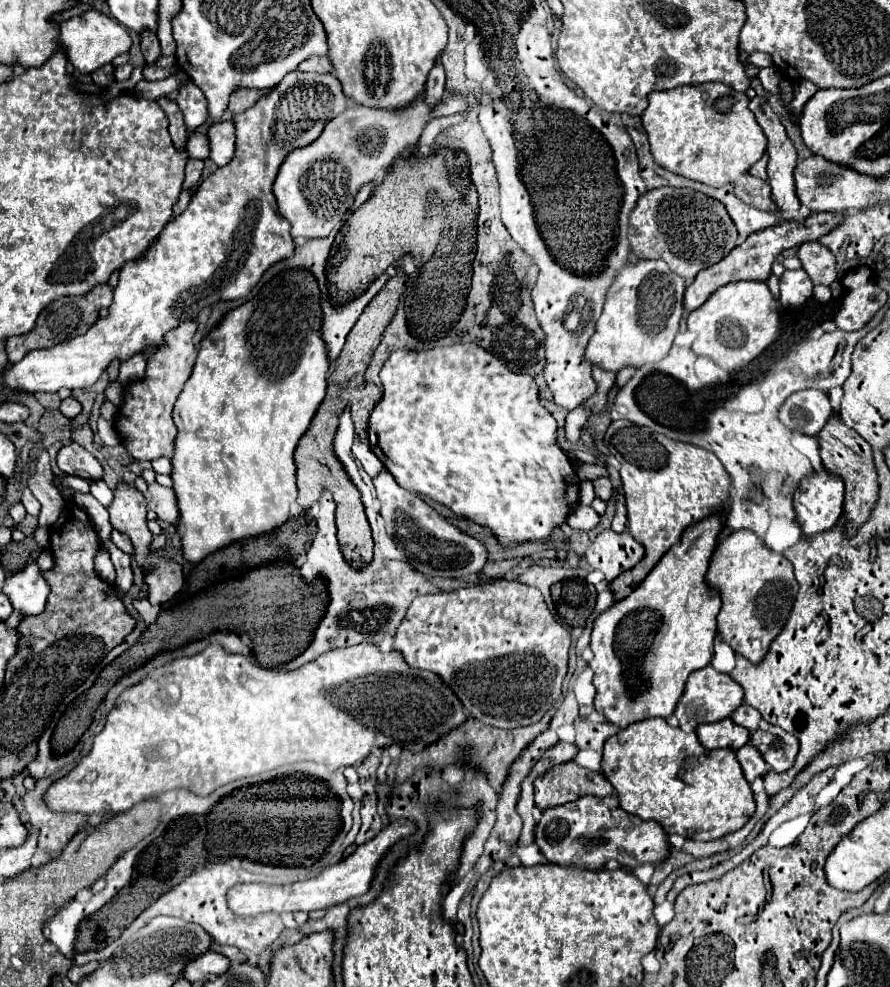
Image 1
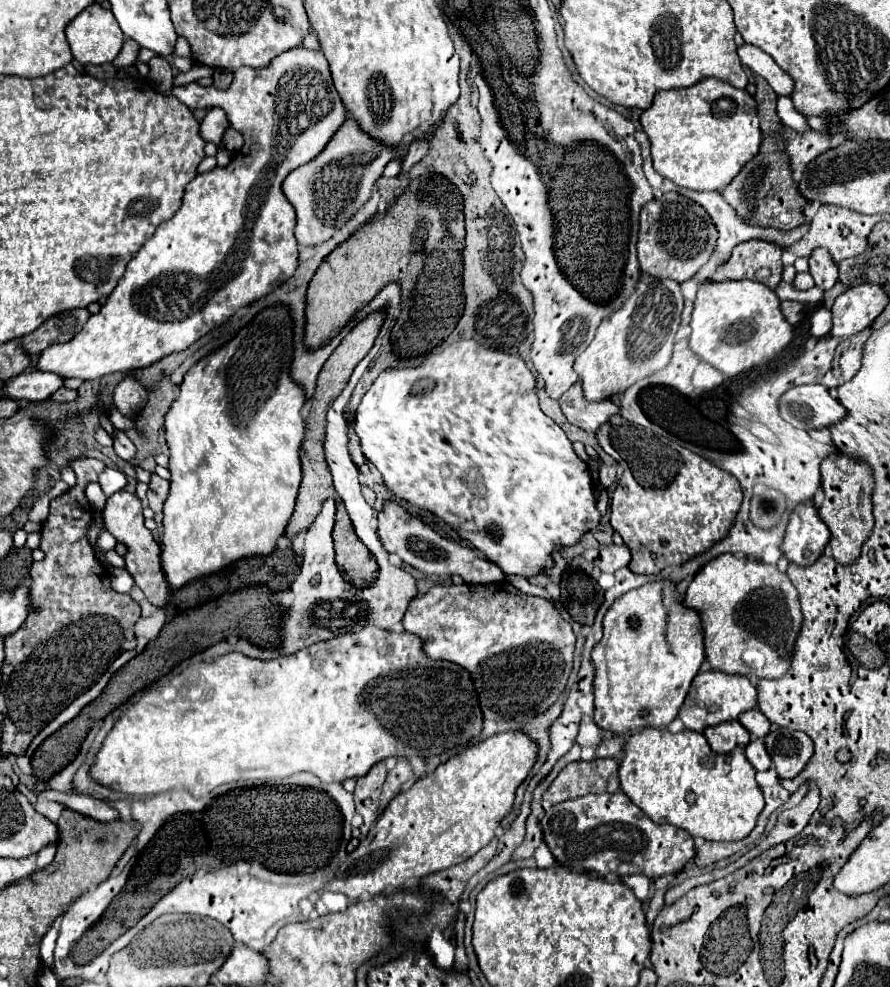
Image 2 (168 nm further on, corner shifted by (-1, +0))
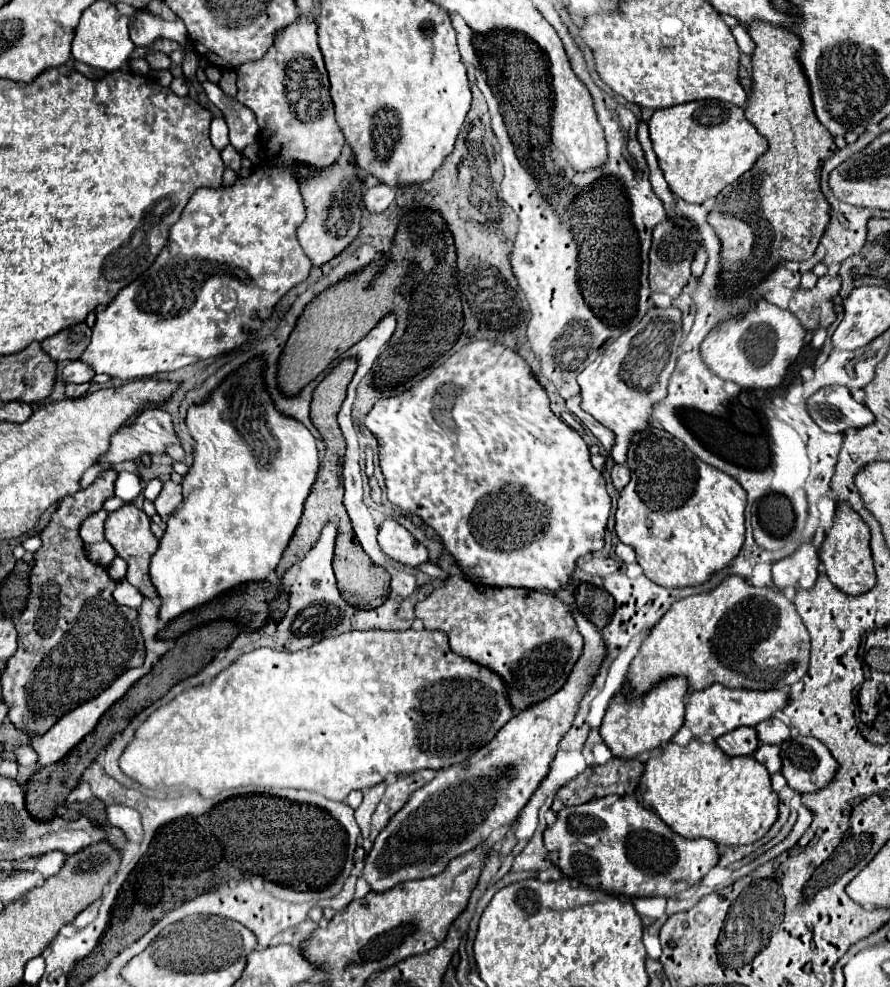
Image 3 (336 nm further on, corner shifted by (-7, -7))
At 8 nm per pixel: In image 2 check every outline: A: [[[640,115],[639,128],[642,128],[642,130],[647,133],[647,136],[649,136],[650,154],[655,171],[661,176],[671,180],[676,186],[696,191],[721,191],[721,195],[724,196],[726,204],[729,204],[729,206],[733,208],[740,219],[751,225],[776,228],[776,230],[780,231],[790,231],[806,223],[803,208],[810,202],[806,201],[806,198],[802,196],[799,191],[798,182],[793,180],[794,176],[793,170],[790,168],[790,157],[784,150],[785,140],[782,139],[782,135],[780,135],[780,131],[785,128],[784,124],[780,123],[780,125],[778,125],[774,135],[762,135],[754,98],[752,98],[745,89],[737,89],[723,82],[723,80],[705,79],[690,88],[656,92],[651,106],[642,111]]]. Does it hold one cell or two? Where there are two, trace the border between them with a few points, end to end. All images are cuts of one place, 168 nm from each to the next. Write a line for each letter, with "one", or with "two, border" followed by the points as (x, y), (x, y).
A: two, border (763, 135), (758, 152), (740, 169), (722, 191)

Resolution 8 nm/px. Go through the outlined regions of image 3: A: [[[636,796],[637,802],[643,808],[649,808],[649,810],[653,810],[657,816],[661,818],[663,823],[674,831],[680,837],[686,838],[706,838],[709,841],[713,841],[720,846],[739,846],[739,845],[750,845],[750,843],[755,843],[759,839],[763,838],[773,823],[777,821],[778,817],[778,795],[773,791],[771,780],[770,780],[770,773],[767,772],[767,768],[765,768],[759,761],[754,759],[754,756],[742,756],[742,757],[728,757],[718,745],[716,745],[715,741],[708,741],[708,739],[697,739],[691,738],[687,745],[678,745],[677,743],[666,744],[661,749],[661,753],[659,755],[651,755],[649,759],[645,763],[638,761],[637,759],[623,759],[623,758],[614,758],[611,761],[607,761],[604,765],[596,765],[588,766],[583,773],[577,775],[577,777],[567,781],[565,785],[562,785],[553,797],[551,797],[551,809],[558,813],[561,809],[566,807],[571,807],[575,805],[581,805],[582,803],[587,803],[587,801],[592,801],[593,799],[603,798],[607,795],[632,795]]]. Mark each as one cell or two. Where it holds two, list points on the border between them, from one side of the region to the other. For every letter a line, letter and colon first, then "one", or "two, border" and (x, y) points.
A: two, border (644, 763), (642, 773), (636, 782), (634, 793)

